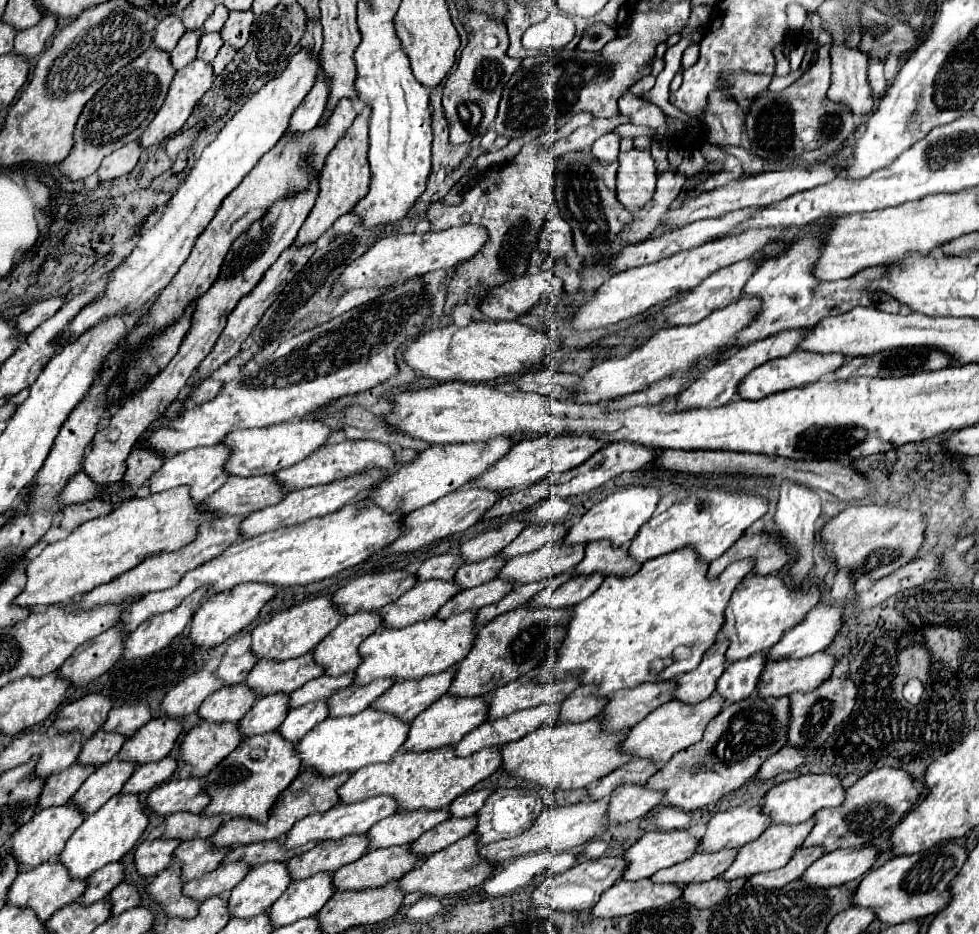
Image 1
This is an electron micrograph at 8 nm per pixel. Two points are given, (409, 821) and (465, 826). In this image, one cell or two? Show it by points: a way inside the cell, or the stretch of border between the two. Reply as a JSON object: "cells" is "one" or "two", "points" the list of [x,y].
{"cells":"two","points":[[411,844],[418,840],[425,832],[432,830],[437,824],[450,819],[450,817]]}

